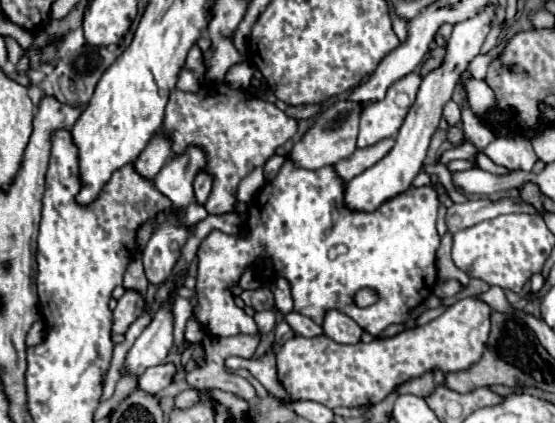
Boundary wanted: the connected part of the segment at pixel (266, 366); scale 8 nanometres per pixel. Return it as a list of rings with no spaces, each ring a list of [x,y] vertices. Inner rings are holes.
[[[266,353],[260,359],[244,359],[238,356],[228,358],[225,366],[231,370],[248,369],[274,397],[286,397],[282,385],[276,379],[276,369],[274,369],[274,355]]]

